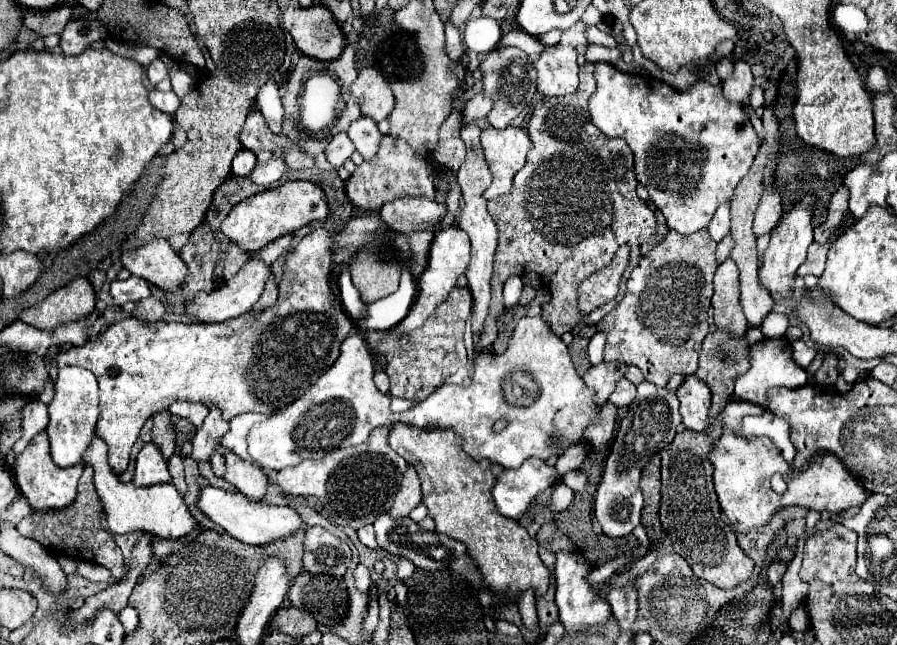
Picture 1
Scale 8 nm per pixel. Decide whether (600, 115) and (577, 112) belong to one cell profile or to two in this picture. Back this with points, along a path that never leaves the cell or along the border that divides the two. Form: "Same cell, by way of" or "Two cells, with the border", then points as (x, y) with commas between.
Two cells, with the border (594, 65), (596, 90), (588, 101), (591, 122), (607, 138), (622, 138), (627, 143), (634, 156), (634, 171), (638, 183)

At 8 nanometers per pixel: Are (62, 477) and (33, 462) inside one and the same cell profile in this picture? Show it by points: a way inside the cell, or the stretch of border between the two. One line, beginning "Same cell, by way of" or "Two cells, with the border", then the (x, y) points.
Same cell, by way of (47, 467)

